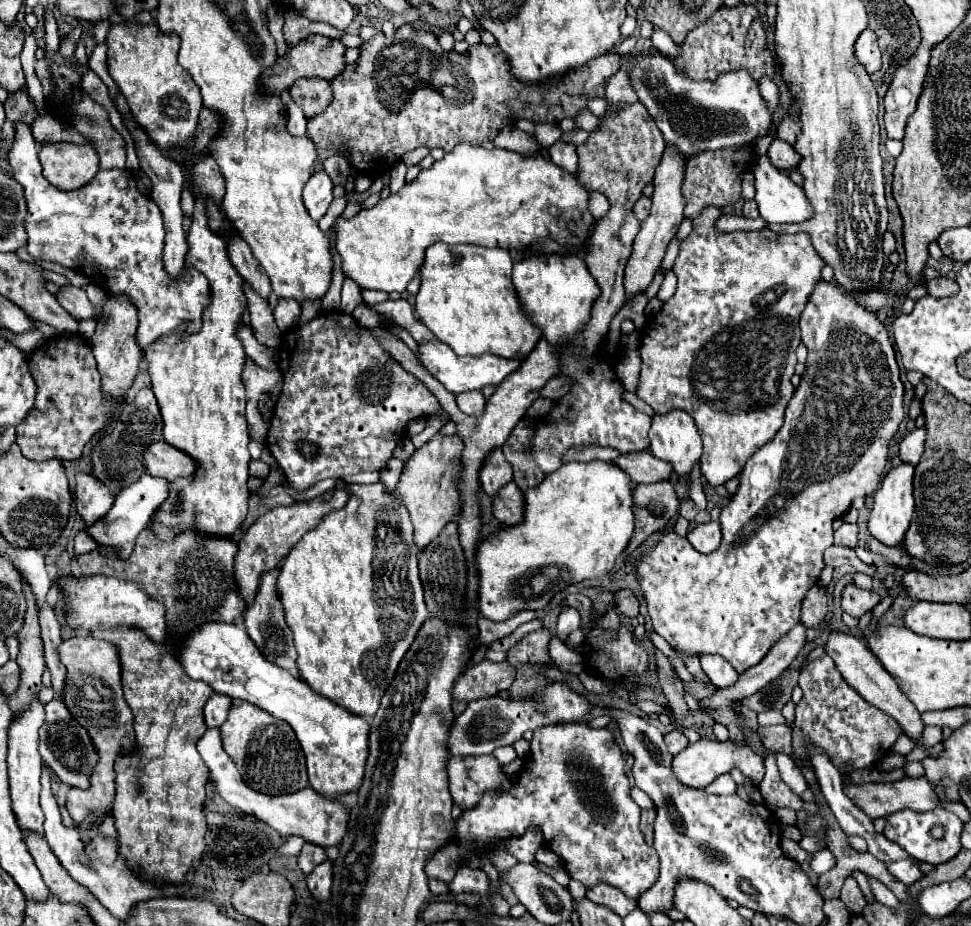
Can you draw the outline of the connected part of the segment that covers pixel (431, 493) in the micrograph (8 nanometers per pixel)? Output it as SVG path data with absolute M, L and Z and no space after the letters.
M435 434L427 444L417 448L413 456L405 462L405 468L401 472L399 484L393 494L401 498L401 502L407 506L413 528L415 528L415 542L417 548L423 550L437 534L457 516L461 498L455 488L455 480L459 478L459 458L461 458L463 442L459 436L439 436Z

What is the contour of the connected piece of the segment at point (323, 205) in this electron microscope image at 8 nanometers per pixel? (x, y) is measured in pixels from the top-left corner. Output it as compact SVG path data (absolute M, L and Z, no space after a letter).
M315 172L303 188L303 204L311 218L319 222L333 200L333 180L327 172Z

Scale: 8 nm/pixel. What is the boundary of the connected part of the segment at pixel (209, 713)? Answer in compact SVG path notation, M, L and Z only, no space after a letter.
M213 692L211 698L205 704L205 710L203 710L207 728L219 728L225 722L225 718L229 716L229 706L231 704L233 704L231 698L225 698L225 694Z

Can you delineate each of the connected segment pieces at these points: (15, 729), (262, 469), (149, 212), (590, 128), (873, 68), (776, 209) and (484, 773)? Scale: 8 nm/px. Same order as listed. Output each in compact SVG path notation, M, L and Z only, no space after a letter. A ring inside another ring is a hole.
M37 696L33 698L33 702L29 702L29 710L25 710L25 714L17 714L17 718L13 718L9 728L9 748L7 748L11 800L13 800L13 812L17 824L21 830L37 830L39 834L43 834L43 812L39 808L39 790L41 790L39 776L41 776L43 760L37 752L37 744L39 744L37 732L43 720L45 720L45 704Z
M251 460L251 462L249 462L249 474L265 480L267 474L269 474L269 466L267 466L265 462L261 462L261 460Z
M25 120L15 122L15 140L13 148L9 150L9 162L13 166L13 178L23 186L25 200L27 200L27 216L25 216L25 232L29 236L27 250L35 260L55 262L67 268L77 268L83 272L91 282L99 284L103 290L111 294L127 294L139 310L139 328L137 328L137 342L145 350L157 338L169 334L179 326L181 320L189 320L189 330L197 332L201 328L201 312L209 304L209 282L197 270L183 270L181 280L169 282L167 272L163 268L161 252L165 244L165 228L163 228L163 214L159 206L145 198L131 172L127 170L101 170L97 176L83 188L73 192L63 192L51 186L43 174L39 164L39 146L33 138L31 124Z
M587 109L579 112L579 114L577 114L577 116L575 116L574 120L575 120L575 122L577 122L577 125L581 129L587 130L590 133L595 131L601 122L600 118L595 118L595 115L593 115Z
M871 28L863 30L855 44L855 56L865 66L869 74L875 74L881 68L881 52L877 46L877 36Z
M761 156L757 160L757 166L753 168L755 176L755 202L759 206L759 214L767 224L799 224L813 216L811 202L807 202L807 196L801 186L797 186L785 172L771 166L767 156Z
M451 756L447 762L449 772L449 792L453 796L453 802L461 810L471 810L487 790L501 790L501 784L507 780L507 776L501 770L501 764L493 756Z

